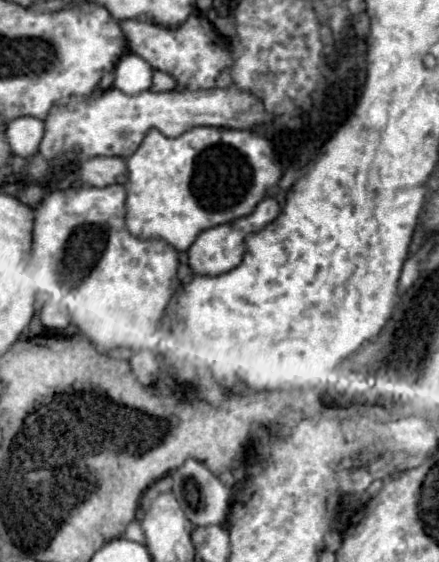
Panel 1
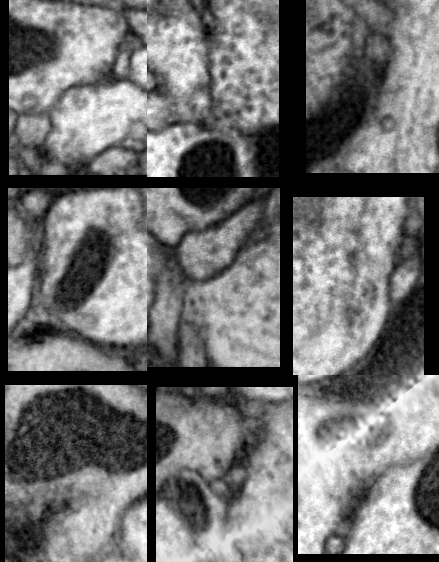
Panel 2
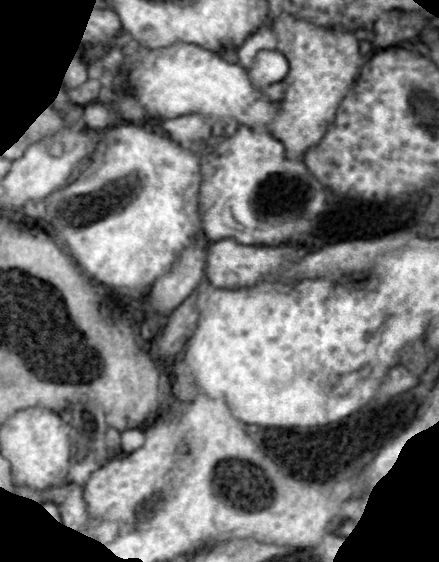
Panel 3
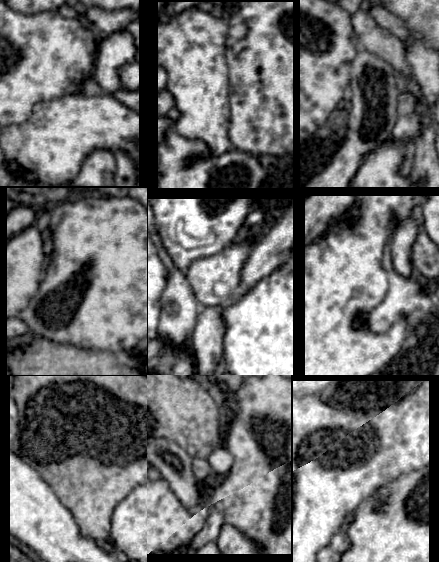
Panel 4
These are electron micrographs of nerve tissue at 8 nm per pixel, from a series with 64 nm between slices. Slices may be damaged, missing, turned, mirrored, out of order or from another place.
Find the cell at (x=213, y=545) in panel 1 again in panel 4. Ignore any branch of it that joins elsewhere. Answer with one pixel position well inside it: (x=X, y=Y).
(x=236, y=549)

